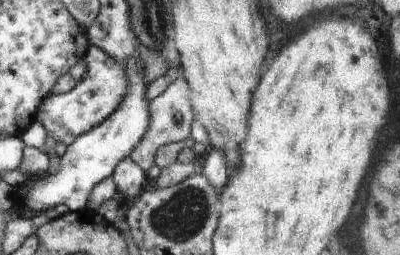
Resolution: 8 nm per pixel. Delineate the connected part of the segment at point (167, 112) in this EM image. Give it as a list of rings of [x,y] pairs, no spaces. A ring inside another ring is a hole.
[[[179,76],[165,92],[157,98],[153,98],[150,103],[150,126],[148,127],[145,137],[137,145],[137,148],[130,155],[133,162],[147,174],[149,168],[153,166],[155,152],[163,144],[173,144],[181,146],[181,140],[189,138],[189,126],[191,126],[191,116],[194,110],[191,110],[189,104],[190,86],[183,76]]]

